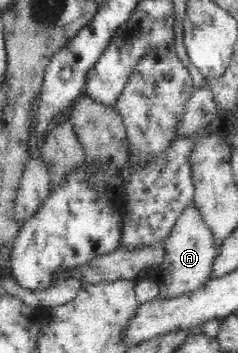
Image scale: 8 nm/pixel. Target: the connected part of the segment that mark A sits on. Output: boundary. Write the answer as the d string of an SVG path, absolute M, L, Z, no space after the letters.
M194 206L186 207L178 217L174 228L163 241L166 250L164 264L158 271L157 283L160 285L160 299L176 298L204 286L210 280L214 258L218 254L214 235L206 224L202 213Z

